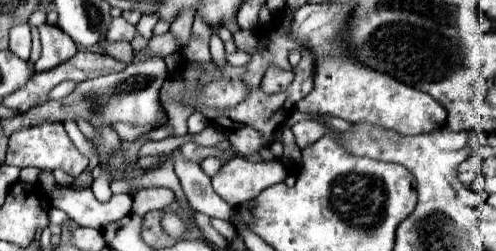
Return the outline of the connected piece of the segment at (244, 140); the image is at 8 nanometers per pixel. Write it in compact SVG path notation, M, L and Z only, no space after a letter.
M246 126L232 130L228 140L230 140L230 150L234 154L242 154L242 156L254 154L262 148L262 136L258 136L258 132L254 132L254 128L246 128Z

